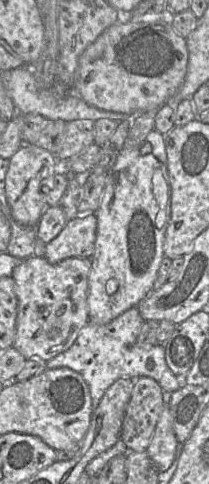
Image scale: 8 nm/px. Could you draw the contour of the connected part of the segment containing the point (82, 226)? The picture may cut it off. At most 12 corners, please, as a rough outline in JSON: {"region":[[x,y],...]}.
{"region":[[96,214],[68,220],[45,245],[51,264],[73,257],[91,259]]}

